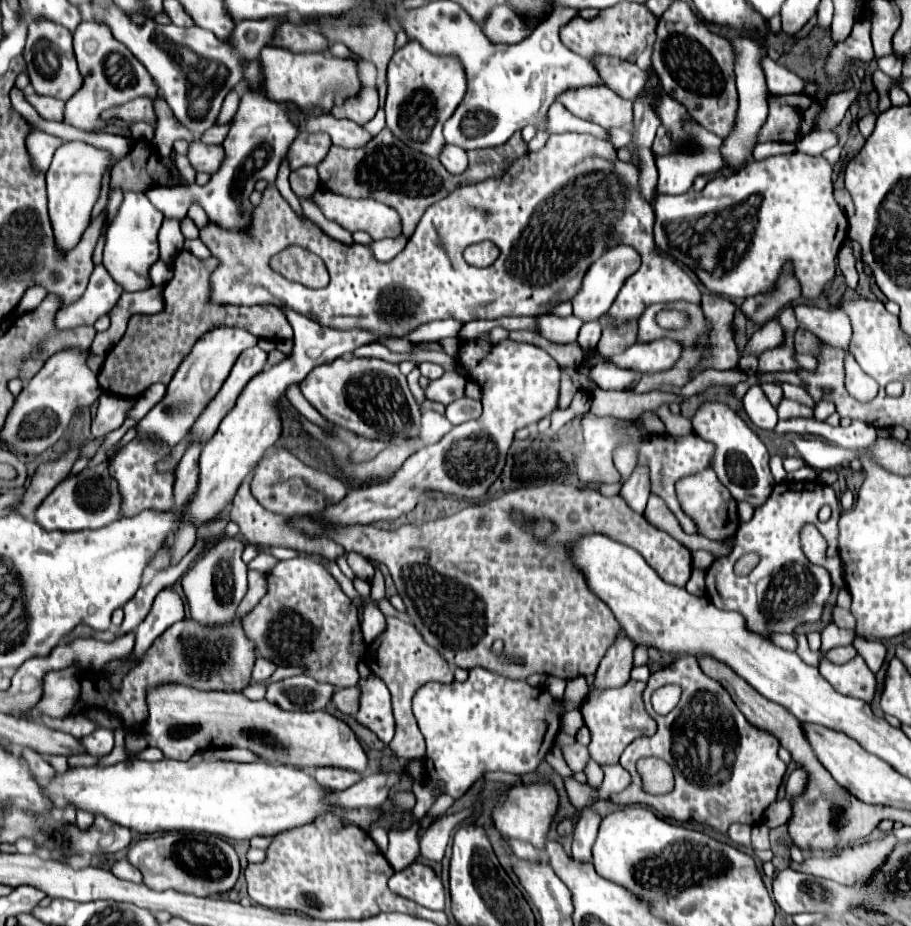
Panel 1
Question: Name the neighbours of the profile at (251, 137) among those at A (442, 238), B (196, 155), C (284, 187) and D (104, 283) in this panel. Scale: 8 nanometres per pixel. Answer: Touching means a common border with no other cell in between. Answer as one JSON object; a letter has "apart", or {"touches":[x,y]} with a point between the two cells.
{"A":{"touches":[232,229]},"B":{"touches":[222,162]},"C":{"touches":[278,168]},"D":"apart"}

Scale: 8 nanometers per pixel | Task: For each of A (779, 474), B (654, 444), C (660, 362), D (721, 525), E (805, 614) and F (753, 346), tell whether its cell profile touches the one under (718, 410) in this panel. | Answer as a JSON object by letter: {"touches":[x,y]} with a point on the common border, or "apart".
{"A":{"touches":[770,470]},"B":{"touches":[708,443]},"C":"apart","D":{"touches":[723,484]},"E":{"touches":[768,498]},"F":"apart"}

